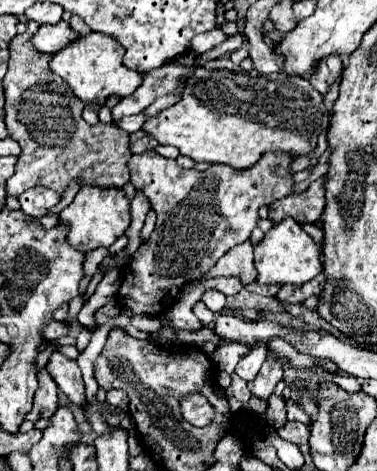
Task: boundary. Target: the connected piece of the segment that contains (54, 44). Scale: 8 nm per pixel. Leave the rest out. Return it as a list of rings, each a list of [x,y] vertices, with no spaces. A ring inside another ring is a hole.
[[[62,20],[60,24],[54,24],[54,26],[40,26],[38,32],[32,36],[32,44],[38,52],[56,54],[60,48],[64,48],[76,38],[78,34],[70,28],[68,22]]]

